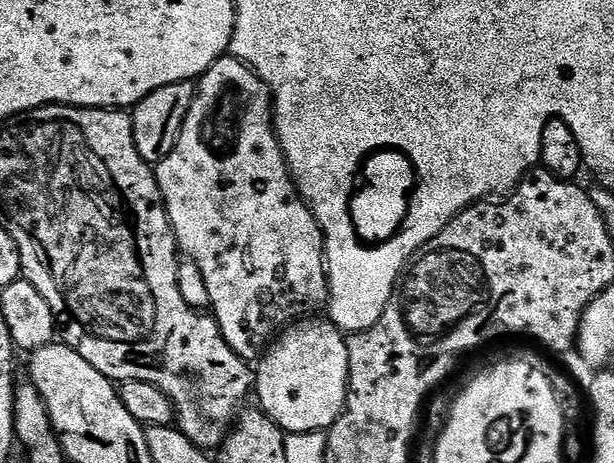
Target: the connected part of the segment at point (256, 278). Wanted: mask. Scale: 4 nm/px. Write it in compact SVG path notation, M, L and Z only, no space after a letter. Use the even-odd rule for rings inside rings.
M225 57L218 60L214 65L210 65L210 69L206 69L206 73L201 75L196 83L196 96L190 105L190 113L186 115L186 121L182 125L182 133L178 137L178 145L174 145L170 157L166 157L160 163L155 164L154 170L156 180L160 186L160 192L164 198L164 207L168 210L168 220L176 238L177 248L191 262L196 263L198 269L202 269L202 277L206 277L206 289L210 289L211 314L214 316L216 324L220 326L222 337L226 337L226 341L230 345L230 349L234 349L234 353L238 353L249 361L259 360L265 348L273 342L277 332L301 317L308 317L313 313L319 312L316 310L319 307L323 308L327 304L330 296L328 294L328 268L324 253L324 231L318 225L318 221L314 217L312 210L308 208L308 204L304 202L300 190L296 188L296 182L292 180L292 172L288 170L288 162L284 156L283 149L280 147L280 138L276 136L272 91L257 77L256 72L251 67L248 67L238 59ZM227 91L237 91L240 94L241 101L245 103L245 107L244 112L240 115L240 128L236 131L236 144L233 145L232 151L226 152L225 155L219 155L218 152L212 151L207 137L204 136L204 130L208 127L208 118L211 117L212 110L219 105L220 98Z

